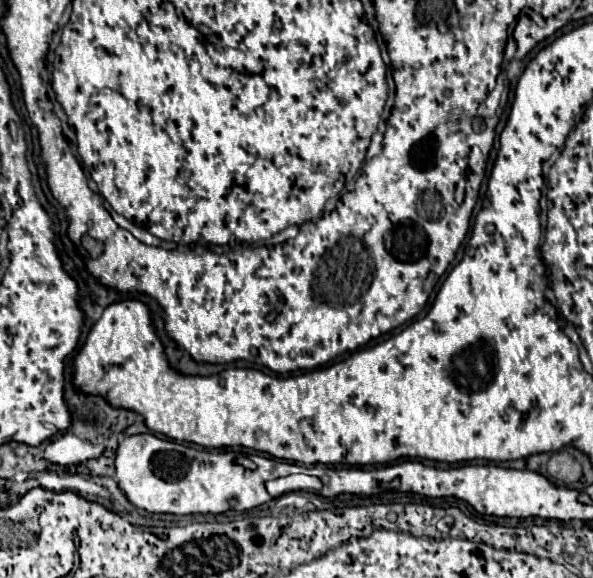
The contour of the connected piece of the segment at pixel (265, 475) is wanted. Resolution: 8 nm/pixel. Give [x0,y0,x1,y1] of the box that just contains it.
[115,432,297,514]

